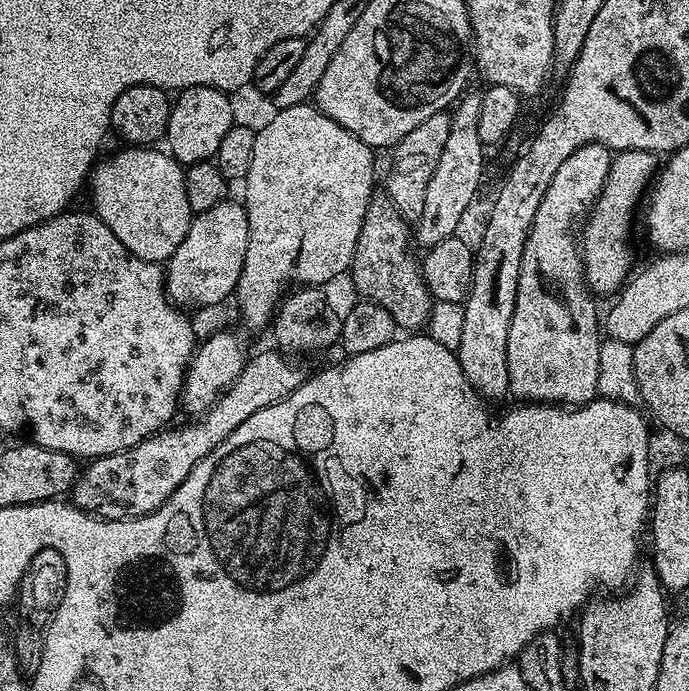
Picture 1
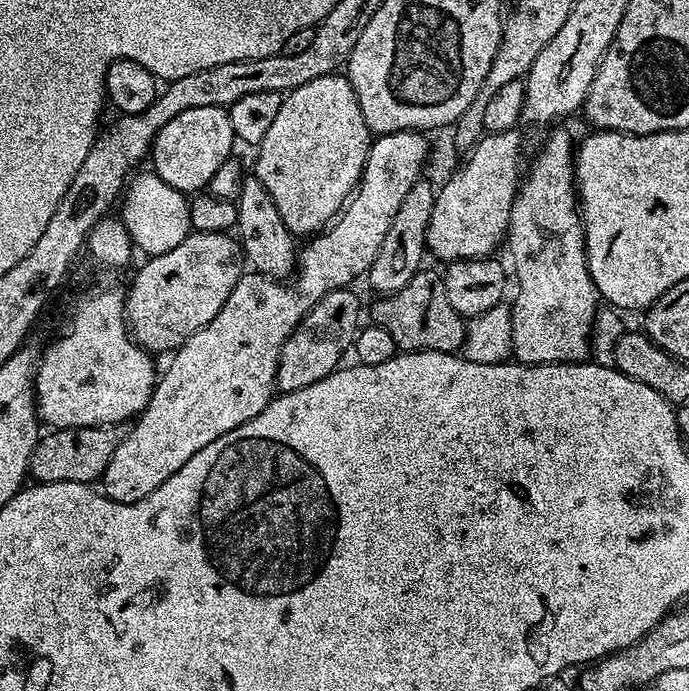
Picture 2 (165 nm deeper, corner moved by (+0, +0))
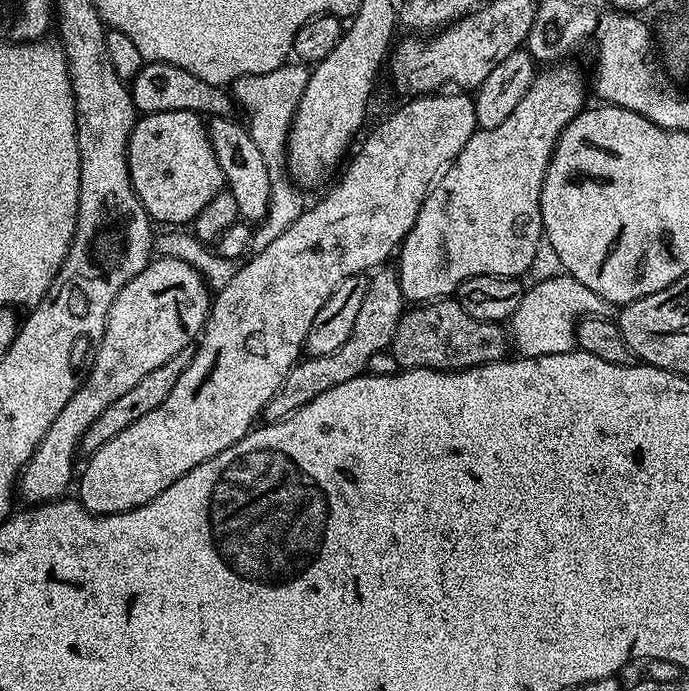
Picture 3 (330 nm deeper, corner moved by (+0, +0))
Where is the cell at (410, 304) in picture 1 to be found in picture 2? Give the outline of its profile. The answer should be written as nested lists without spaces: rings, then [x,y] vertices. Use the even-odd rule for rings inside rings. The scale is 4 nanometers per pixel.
[[[421,270],[397,292],[381,295],[372,308],[371,319],[394,338],[400,352],[454,352],[464,346],[465,317],[459,316],[446,298],[444,277],[439,271]]]

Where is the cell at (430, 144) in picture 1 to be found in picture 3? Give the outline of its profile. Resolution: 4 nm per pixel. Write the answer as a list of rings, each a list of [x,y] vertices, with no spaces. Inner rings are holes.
[[[381,266],[368,276],[366,299],[358,310],[358,318],[354,322],[354,330],[350,330],[350,338],[334,350],[334,354],[308,356],[301,359],[286,374],[286,382],[274,394],[274,398],[264,407],[262,416],[265,421],[283,420],[294,410],[306,406],[322,390],[330,390],[333,386],[342,386],[342,382],[350,382],[350,378],[365,375],[370,358],[374,354],[391,349],[392,339],[398,330],[398,322],[404,317],[406,301],[402,294],[400,278],[395,267]]]

